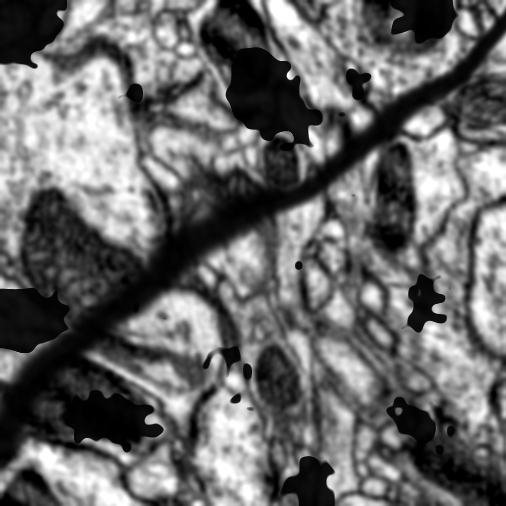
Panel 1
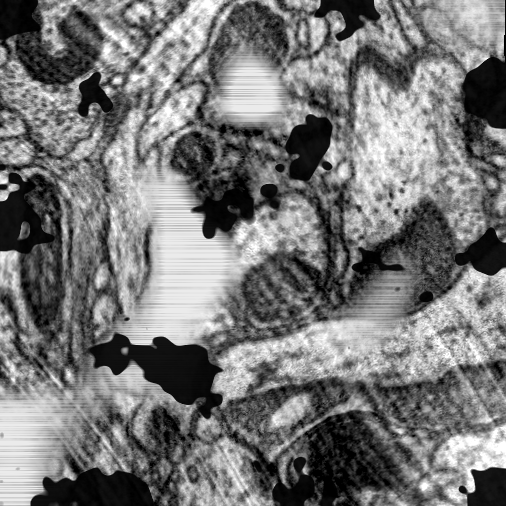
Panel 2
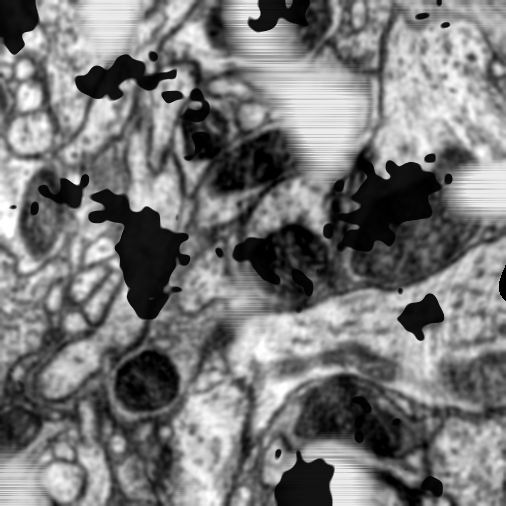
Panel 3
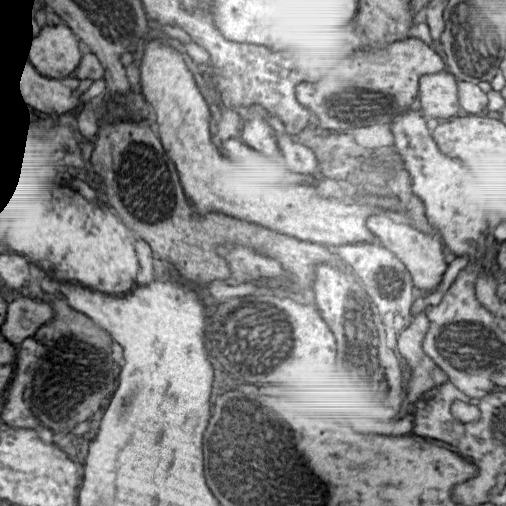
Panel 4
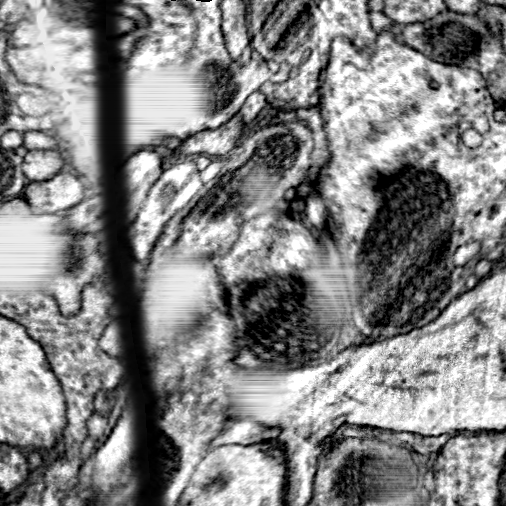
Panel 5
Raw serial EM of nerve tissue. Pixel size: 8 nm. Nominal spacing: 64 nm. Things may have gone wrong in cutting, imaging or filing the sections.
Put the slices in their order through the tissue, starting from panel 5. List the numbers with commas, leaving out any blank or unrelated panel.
5, 4, 3, 1, 2

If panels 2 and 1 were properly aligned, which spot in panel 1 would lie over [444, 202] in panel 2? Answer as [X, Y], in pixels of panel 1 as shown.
[24, 201]

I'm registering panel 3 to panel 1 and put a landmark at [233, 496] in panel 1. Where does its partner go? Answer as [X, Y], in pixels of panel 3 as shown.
[204, 488]

